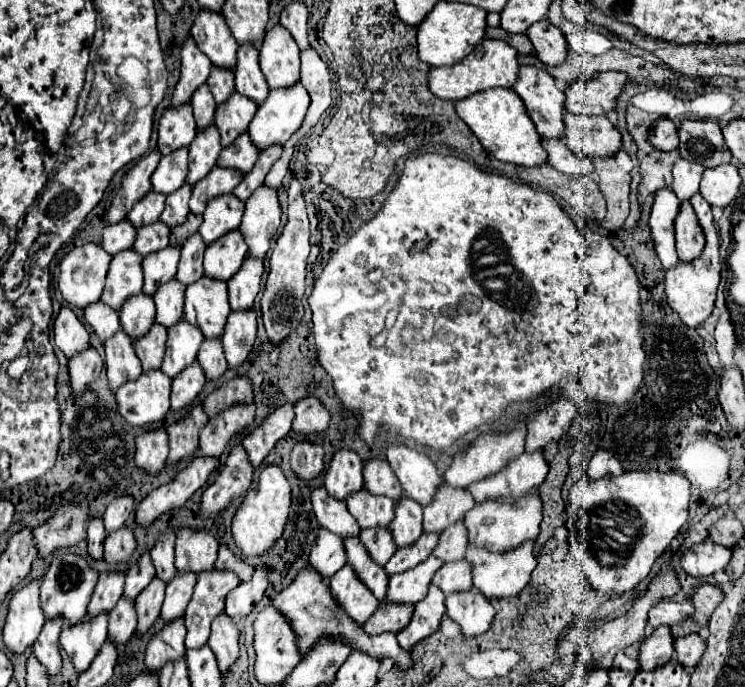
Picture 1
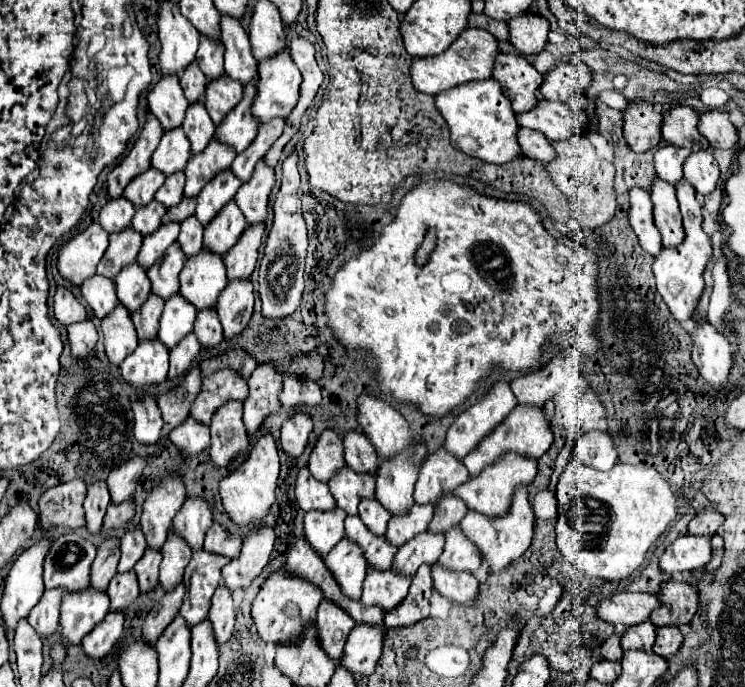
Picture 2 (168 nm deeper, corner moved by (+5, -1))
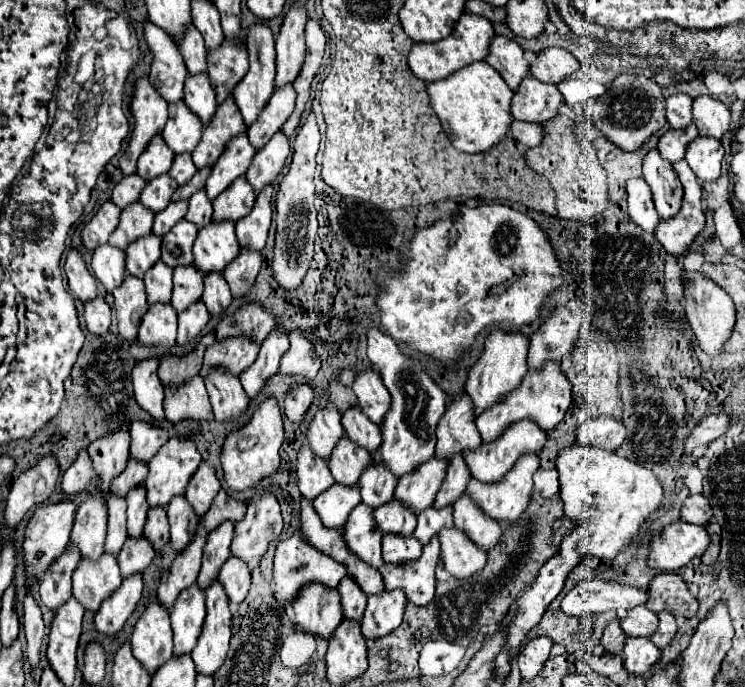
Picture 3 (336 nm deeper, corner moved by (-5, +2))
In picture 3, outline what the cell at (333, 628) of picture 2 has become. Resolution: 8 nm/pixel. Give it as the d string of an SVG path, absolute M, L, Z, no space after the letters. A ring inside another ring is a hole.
M347 575L343 577L337 589L341 593L343 615L349 619L361 619L367 605L367 595L363 593L363 589L359 589L359 585L355 585L355 581L351 581L351 577Z

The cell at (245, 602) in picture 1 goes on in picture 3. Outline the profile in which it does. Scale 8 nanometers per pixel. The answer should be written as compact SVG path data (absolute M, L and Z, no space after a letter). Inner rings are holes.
M255 487L247 503L247 513L235 523L235 537L231 541L231 553L247 561L249 565L259 563L267 545L279 537L283 529L283 519L279 511L279 501L271 491Z

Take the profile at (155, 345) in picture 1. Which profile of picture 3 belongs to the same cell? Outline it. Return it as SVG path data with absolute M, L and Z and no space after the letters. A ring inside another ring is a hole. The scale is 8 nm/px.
M157 261L149 271L147 277L143 277L147 287L147 301L149 303L167 303L171 301L171 287L173 287L173 269L169 265L163 265L163 261Z

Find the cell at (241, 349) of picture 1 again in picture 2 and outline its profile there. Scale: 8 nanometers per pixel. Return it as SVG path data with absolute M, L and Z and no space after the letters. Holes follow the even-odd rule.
M245 280L229 282L217 300L217 314L227 340L241 334L253 314L253 284Z

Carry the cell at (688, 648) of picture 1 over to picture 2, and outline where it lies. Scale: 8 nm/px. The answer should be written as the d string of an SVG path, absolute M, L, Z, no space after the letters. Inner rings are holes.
M677 626L657 628L657 640L655 640L653 652L669 660L673 654L677 654L681 650L681 642L683 642L683 634Z

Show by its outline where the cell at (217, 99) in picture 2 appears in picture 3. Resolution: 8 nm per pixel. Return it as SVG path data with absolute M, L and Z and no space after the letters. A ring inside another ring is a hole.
M223 39L219 47L209 51L207 75L211 79L219 103L223 103L233 93L233 87L243 79L247 69L249 69L249 61L243 41Z

